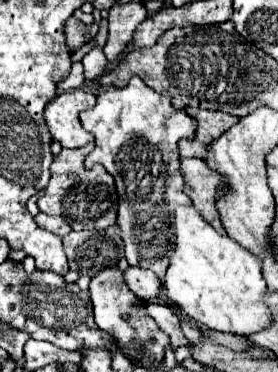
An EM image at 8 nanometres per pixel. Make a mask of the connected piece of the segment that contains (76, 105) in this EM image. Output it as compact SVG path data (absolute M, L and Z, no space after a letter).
M81 88L57 96L45 108L45 124L53 140L71 150L93 142L93 134L89 134L79 122L79 112L93 108L95 100L95 94L83 92Z

